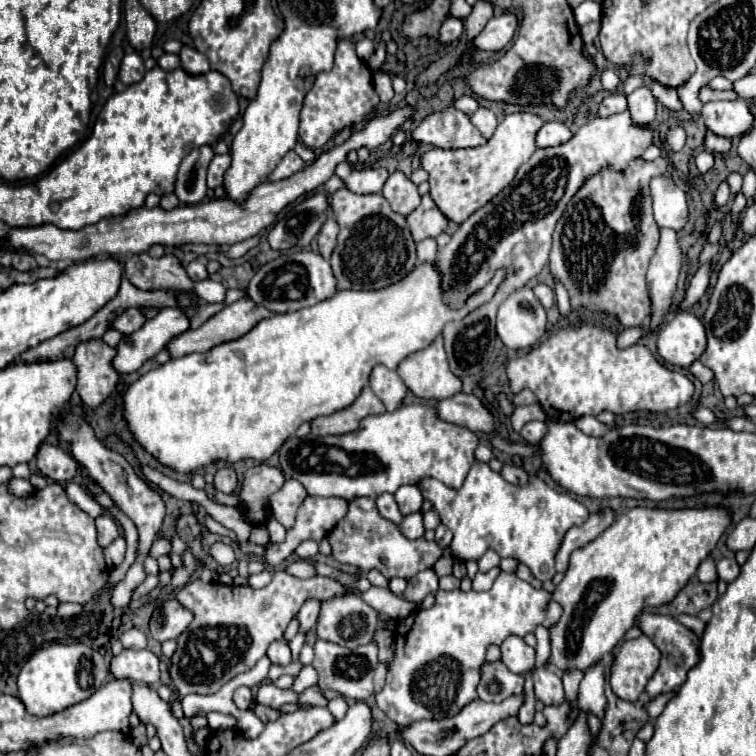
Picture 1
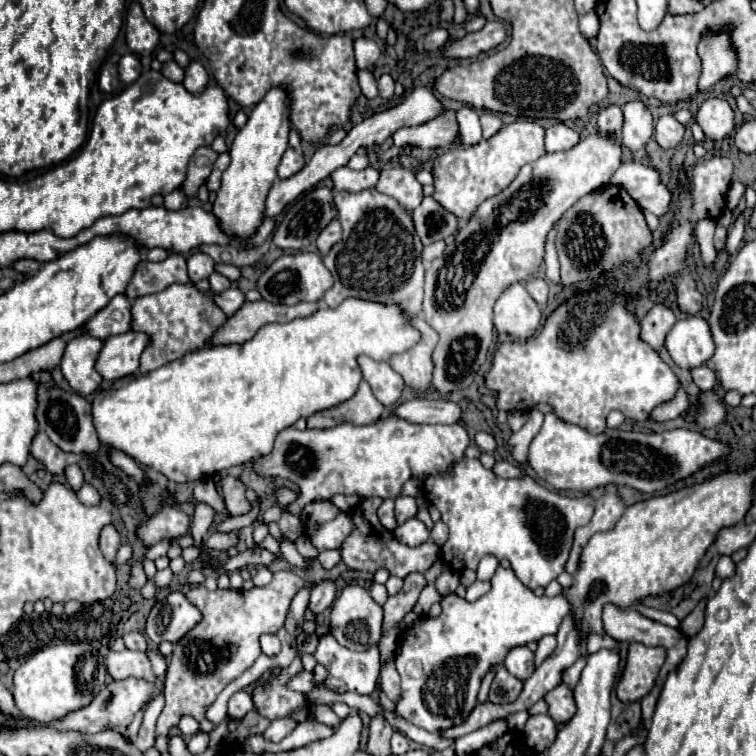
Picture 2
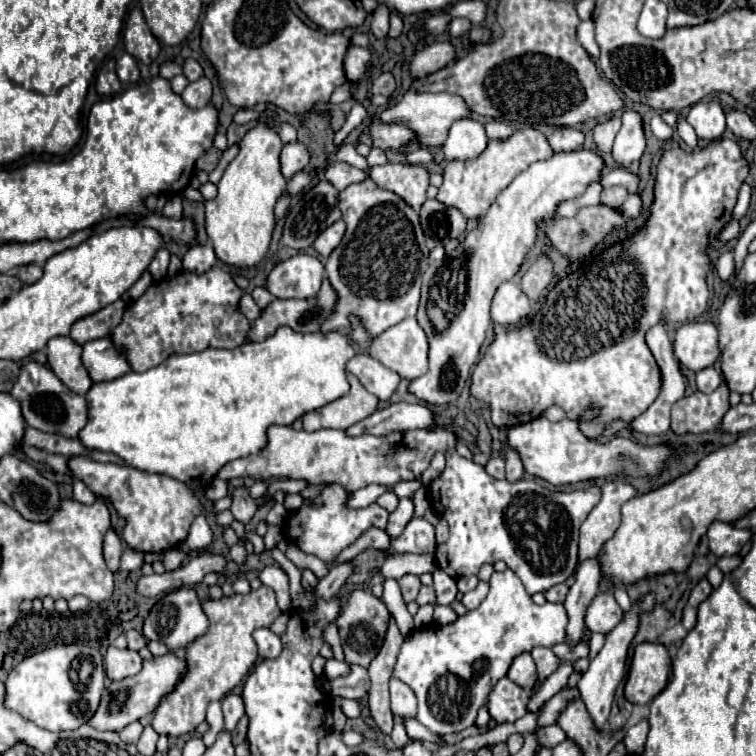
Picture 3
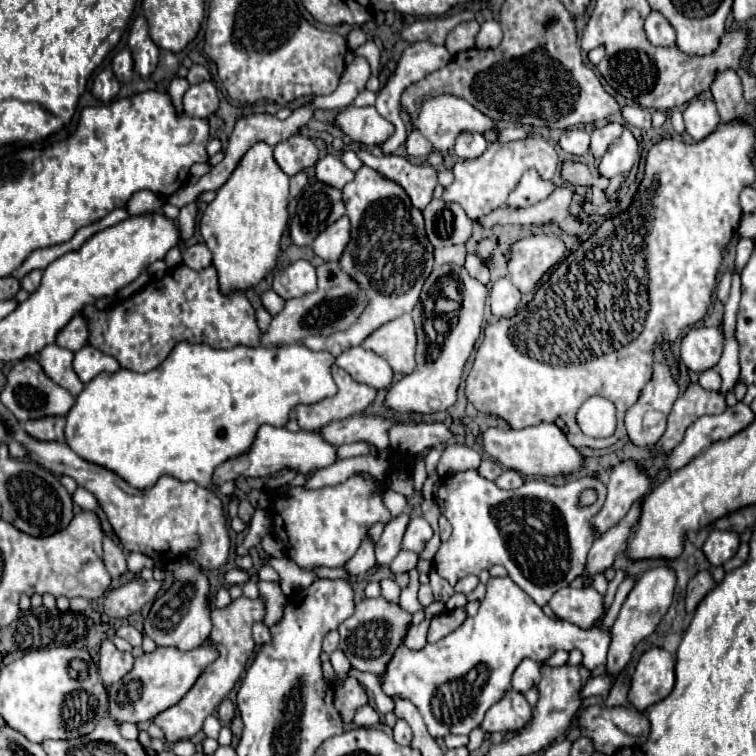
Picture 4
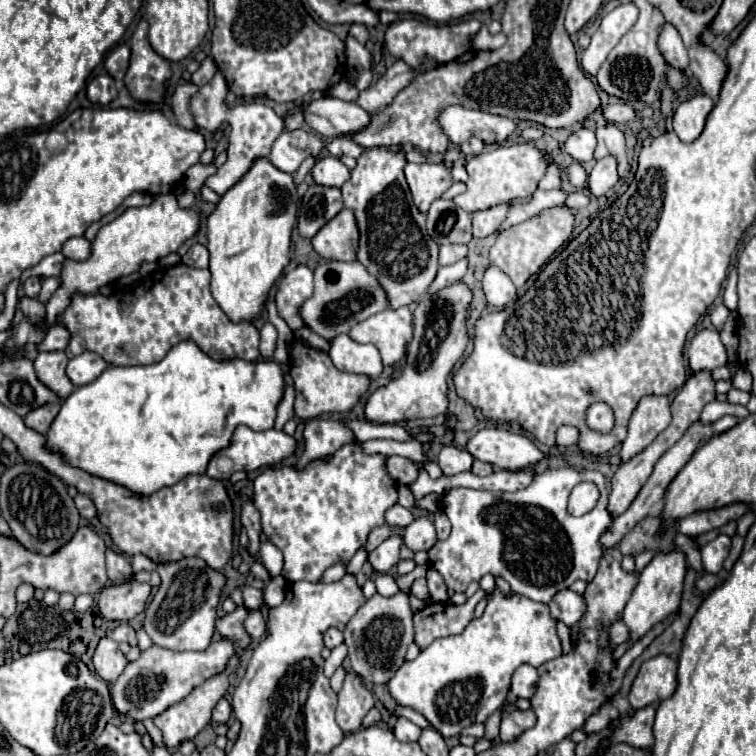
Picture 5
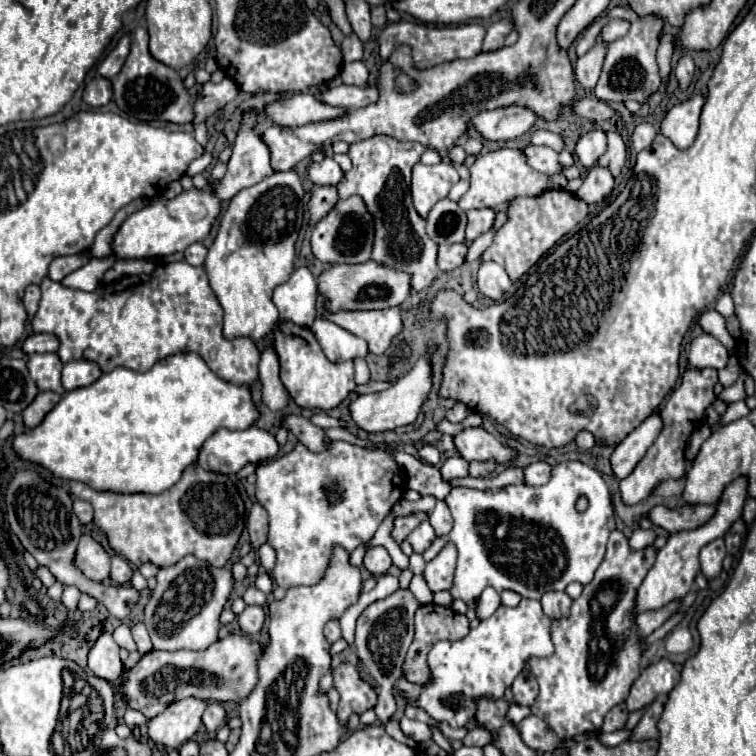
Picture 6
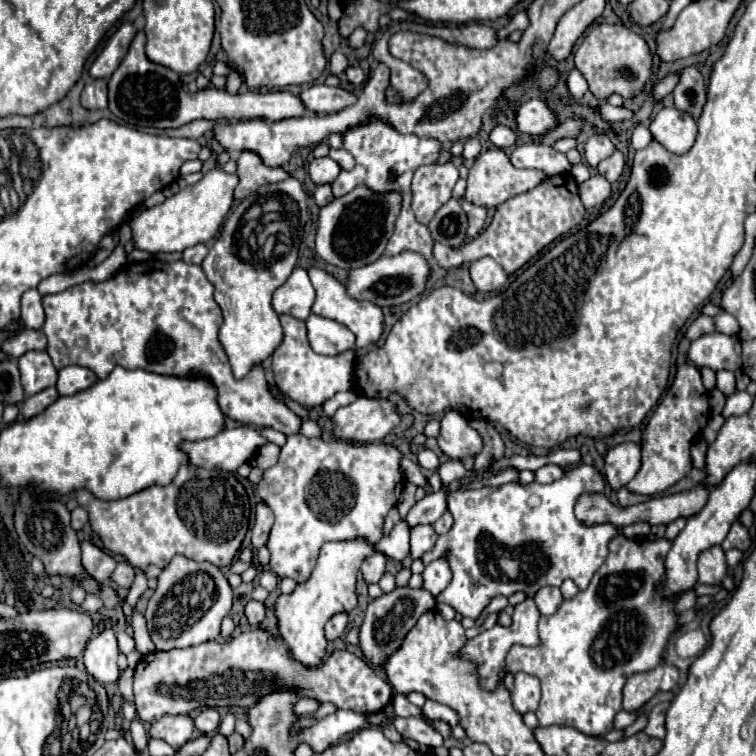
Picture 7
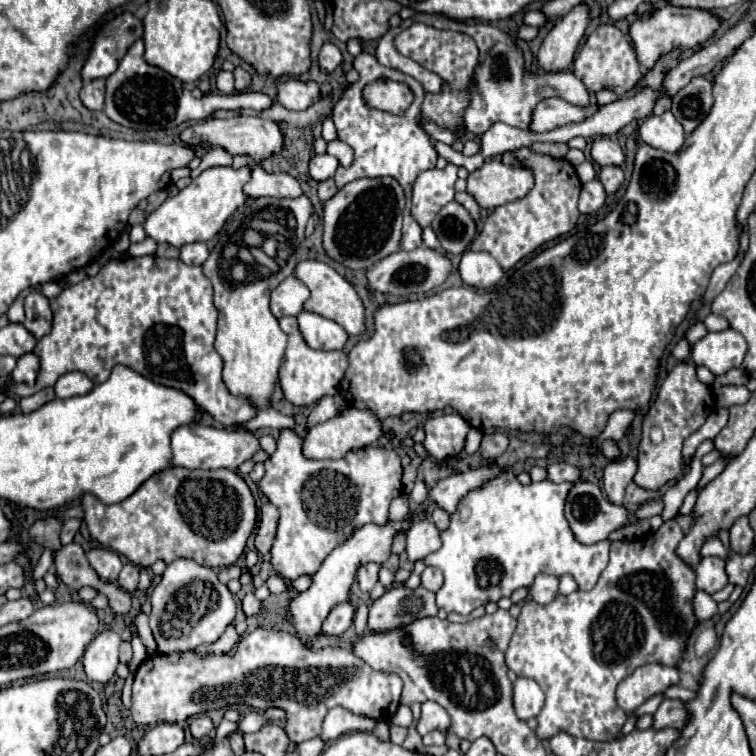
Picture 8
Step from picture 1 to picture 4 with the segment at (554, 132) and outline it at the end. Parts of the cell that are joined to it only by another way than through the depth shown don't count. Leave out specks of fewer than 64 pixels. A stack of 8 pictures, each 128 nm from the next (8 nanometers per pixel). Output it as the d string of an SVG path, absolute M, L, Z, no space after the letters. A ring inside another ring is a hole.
M572 128L572 130L566 130L562 134L558 144L562 146L562 150L566 154L584 156L588 152L588 148L590 148L590 134L586 130L582 130L582 128Z

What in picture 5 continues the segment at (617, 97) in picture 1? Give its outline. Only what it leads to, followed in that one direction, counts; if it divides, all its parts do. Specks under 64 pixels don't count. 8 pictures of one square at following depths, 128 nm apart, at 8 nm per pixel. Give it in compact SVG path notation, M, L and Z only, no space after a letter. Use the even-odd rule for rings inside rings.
M602 124L596 128L596 138L598 138L598 148L594 158L600 160L606 156L614 156L620 174L624 174L628 170L628 162L626 162L626 144L622 130L616 128L614 124Z

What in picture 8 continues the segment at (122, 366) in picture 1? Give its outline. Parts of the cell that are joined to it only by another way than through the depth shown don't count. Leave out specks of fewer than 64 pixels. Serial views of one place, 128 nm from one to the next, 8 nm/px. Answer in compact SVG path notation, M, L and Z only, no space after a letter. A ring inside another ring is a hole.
M68 372L68 374L60 376L58 382L54 384L54 390L56 390L58 398L84 396L92 388L94 388L94 382L86 374L82 374L82 372Z

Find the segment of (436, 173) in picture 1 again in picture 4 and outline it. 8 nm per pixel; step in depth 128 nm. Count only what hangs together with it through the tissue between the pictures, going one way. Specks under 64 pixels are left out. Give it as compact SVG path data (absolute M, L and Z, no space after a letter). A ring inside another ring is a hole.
M524 138L514 142L492 142L488 144L486 152L474 160L462 160L452 170L456 174L456 182L444 190L442 200L456 202L464 208L464 212L478 220L486 214L490 214L494 208L500 208L506 204L508 194L516 188L522 174L530 168L534 168L542 178L552 180L552 176L558 170L558 154L556 150L544 140L544 138Z

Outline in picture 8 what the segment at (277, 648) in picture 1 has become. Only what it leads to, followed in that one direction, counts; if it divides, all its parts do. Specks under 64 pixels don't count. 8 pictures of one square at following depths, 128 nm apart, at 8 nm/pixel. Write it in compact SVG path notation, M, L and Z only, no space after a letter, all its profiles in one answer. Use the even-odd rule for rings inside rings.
M248 592L248 594L244 596L242 608L244 608L244 614L246 614L246 616L258 614L258 610L260 610L260 600L254 596L254 592Z

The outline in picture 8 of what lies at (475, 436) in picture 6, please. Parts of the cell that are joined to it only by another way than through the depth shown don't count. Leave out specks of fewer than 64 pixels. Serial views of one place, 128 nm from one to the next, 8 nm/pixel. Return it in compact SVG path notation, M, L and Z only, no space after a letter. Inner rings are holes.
M442 414L428 418L424 422L424 448L436 460L452 458L464 450L468 430L470 426L460 414Z

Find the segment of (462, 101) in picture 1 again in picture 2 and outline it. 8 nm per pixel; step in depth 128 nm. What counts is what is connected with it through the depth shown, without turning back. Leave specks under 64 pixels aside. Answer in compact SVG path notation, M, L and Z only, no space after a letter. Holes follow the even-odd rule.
M464 106L456 112L458 120L458 144L460 146L474 146L482 140L482 128L478 120L478 112L474 108Z

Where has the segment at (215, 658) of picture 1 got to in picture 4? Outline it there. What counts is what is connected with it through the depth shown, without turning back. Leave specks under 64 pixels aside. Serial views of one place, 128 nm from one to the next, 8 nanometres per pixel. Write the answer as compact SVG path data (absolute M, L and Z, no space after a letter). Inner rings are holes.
M262 598L256 600L234 600L230 606L226 608L216 608L212 610L212 634L210 640L218 646L220 656L216 662L212 662L202 676L196 680L196 684L192 686L192 690L174 706L170 706L168 710L160 712L154 718L154 724L162 728L166 740L170 744L178 742L178 740L186 740L192 738L196 732L202 730L202 724L206 720L206 716L214 714L216 706L226 698L226 694L234 688L234 684L238 682L242 670L246 668L246 662L252 658L254 654L254 640L252 640L252 624L264 618L264 602Z

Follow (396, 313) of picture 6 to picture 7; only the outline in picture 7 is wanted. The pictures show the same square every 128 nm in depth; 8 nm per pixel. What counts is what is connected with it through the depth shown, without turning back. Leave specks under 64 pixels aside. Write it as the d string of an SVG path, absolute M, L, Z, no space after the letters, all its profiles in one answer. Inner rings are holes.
M308 268L308 276L316 290L316 300L312 304L314 314L344 324L356 336L356 348L372 346L378 342L378 338L382 336L382 330L384 330L384 316L376 304L370 304L366 300L354 300L352 296L348 296L346 286L340 280L336 280L332 274L324 272L322 268Z

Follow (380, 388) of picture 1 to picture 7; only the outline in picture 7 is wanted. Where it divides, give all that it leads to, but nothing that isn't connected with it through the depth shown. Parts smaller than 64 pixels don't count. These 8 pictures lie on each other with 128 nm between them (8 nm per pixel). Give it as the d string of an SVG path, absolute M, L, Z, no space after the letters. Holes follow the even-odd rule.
M310 314L306 320L306 330L308 330L308 342L312 350L318 354L336 356L340 352L354 348L354 334L336 320Z

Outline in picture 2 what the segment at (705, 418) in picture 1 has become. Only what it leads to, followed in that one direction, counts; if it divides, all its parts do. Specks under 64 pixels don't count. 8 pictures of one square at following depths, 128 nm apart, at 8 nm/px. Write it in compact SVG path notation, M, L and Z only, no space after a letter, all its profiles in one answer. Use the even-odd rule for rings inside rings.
M678 388L676 396L660 406L656 406L652 412L650 412L650 420L652 422L666 422L666 420L674 420L676 416L680 416L686 408L690 406L690 400L688 400L688 394L684 392L684 388Z

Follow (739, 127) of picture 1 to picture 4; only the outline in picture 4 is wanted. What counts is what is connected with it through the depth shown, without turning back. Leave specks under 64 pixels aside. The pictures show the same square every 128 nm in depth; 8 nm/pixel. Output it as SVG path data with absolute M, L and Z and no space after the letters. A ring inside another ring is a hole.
M708 98L690 100L686 104L686 110L682 112L682 116L684 116L684 124L686 124L686 134L690 134L694 140L706 138L720 124L718 110L714 108L714 102Z

